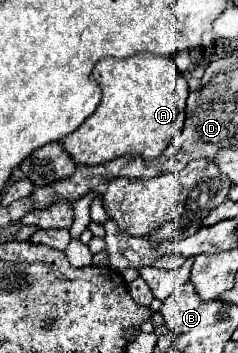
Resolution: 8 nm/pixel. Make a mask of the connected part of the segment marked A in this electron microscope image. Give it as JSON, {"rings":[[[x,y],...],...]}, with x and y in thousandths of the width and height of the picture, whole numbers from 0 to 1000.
{"rings":[[[580,150],[529,167],[471,167],[471,161],[420,167],[387,212],[420,235],[429,292],[319,371],[277,382],[261,399],[269,422],[303,439],[303,450],[328,467],[420,467],[513,439],[588,439],[605,450],[655,450],[697,416],[697,405],[765,371],[773,337],[782,337],[773,309],[782,309],[782,280],[798,252],[723,161]]]}

